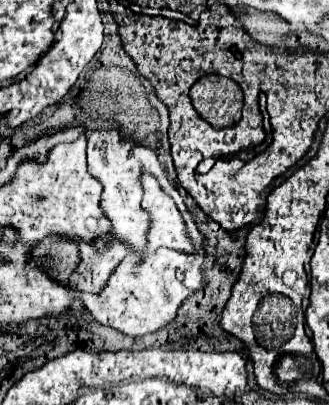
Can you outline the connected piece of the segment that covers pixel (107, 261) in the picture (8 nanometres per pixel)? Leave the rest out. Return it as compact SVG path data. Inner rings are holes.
M82 243L80 245L82 263L76 269L76 273L72 275L70 283L84 291L102 289L102 285L106 283L106 275L112 273L112 267L116 267L124 255L126 255L126 247L118 245L118 243L114 247L110 247L104 255L96 255L96 251L90 247L90 243Z

